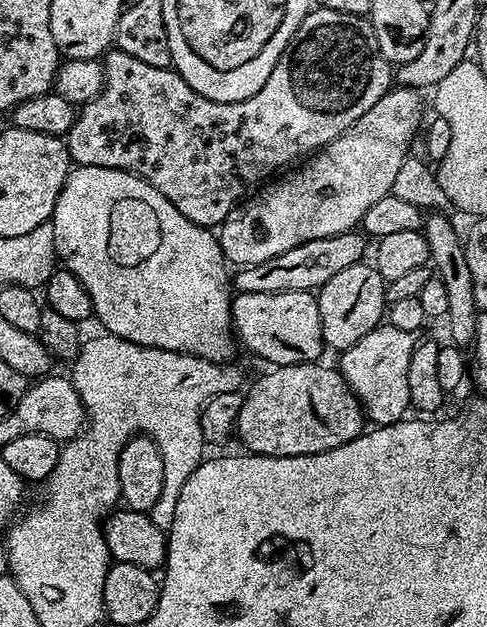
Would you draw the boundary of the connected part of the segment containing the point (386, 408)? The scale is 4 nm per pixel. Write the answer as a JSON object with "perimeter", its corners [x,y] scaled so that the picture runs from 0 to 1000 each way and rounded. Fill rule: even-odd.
{"perimeter":[[[782,520],[760,526],[752,539],[696,563],[694,592],[739,640],[754,668],[766,678],[813,676],[832,668],[842,651],[842,616],[834,616],[834,590],[842,590],[842,565],[858,542],[848,531]],[[766,670],[766,671],[764,671]]]}

